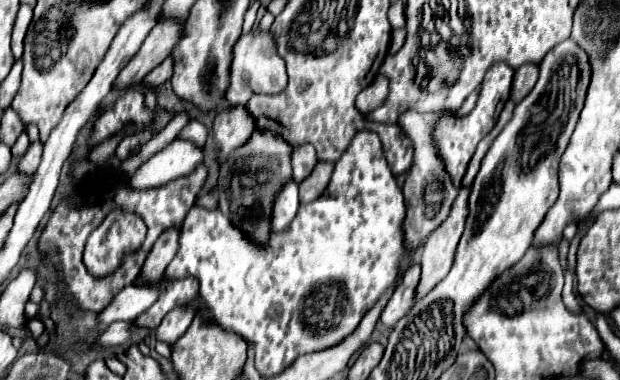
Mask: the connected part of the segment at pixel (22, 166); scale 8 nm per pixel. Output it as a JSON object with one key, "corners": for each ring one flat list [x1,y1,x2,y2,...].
{"corners":[[34,143,28,147,26,155,22,157,22,161,18,163,18,171,24,171,24,173,34,173,36,167,40,165,40,159,42,159,42,143]]}

